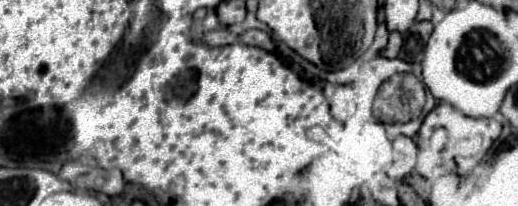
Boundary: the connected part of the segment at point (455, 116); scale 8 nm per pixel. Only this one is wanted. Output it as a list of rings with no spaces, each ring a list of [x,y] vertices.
[[[438,103],[424,119],[422,123],[422,129],[420,129],[420,139],[428,139],[438,127],[444,127],[448,131],[448,147],[450,147],[450,153],[458,165],[458,175],[466,175],[470,173],[480,161],[482,157],[488,153],[488,149],[492,147],[492,143],[498,139],[500,131],[502,131],[502,125],[500,121],[496,119],[472,119],[472,117],[466,117],[462,113],[458,113],[452,105],[448,103]]]

